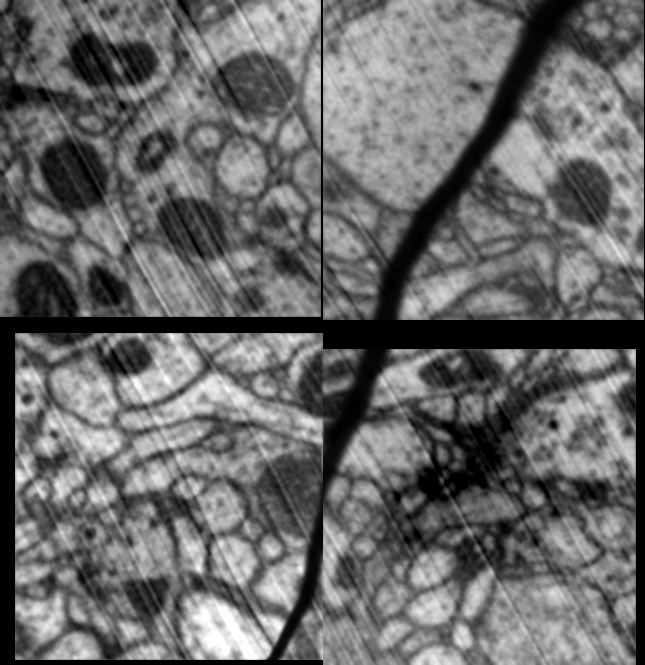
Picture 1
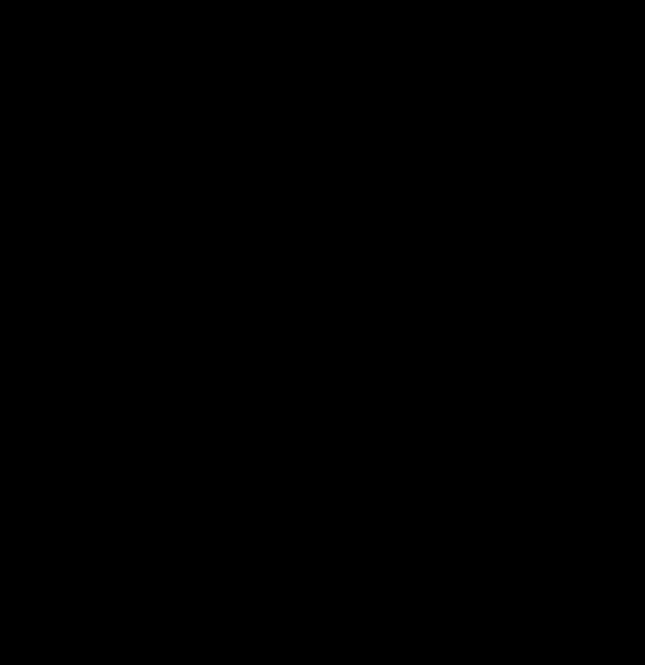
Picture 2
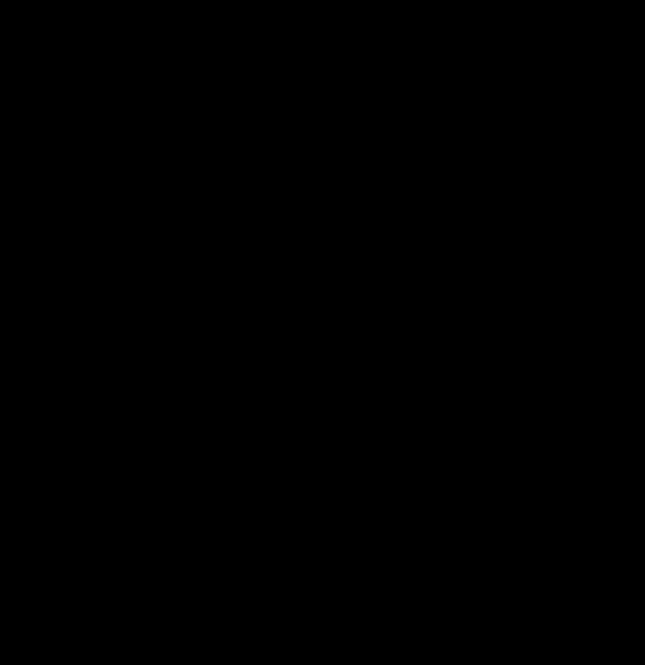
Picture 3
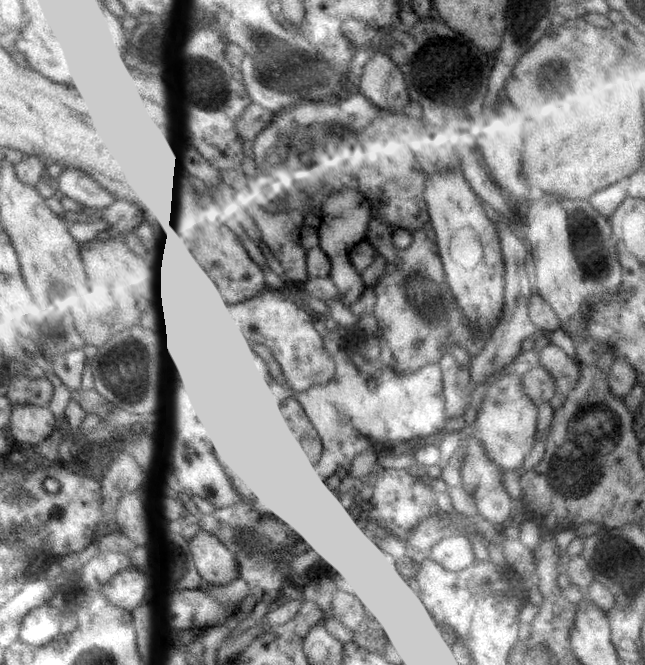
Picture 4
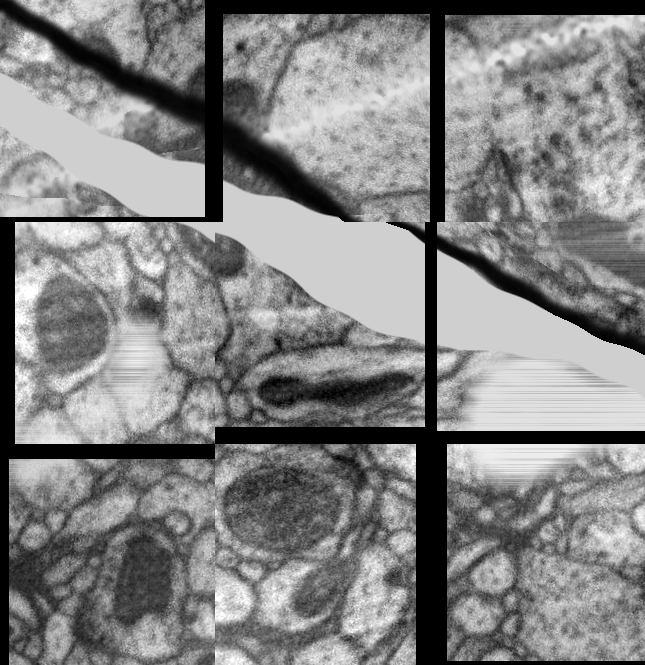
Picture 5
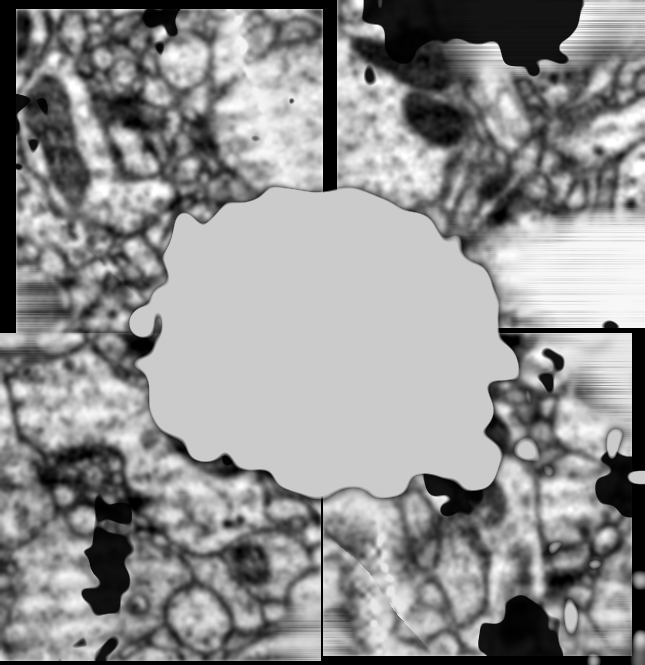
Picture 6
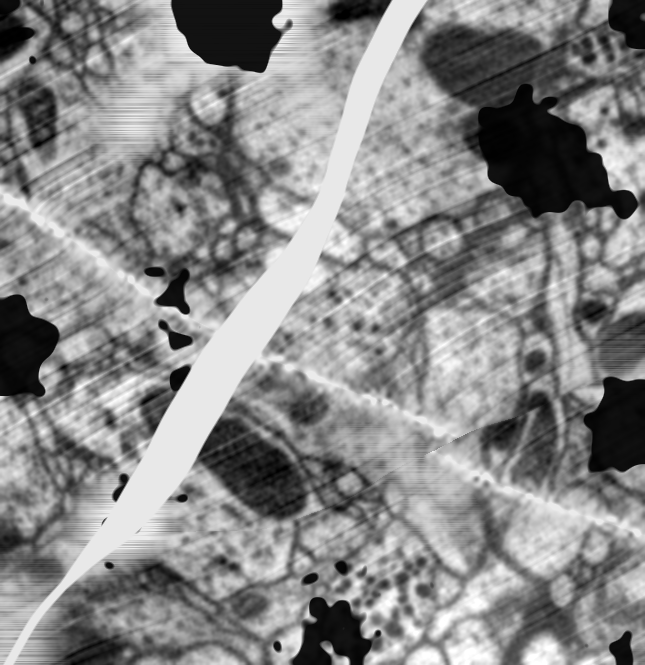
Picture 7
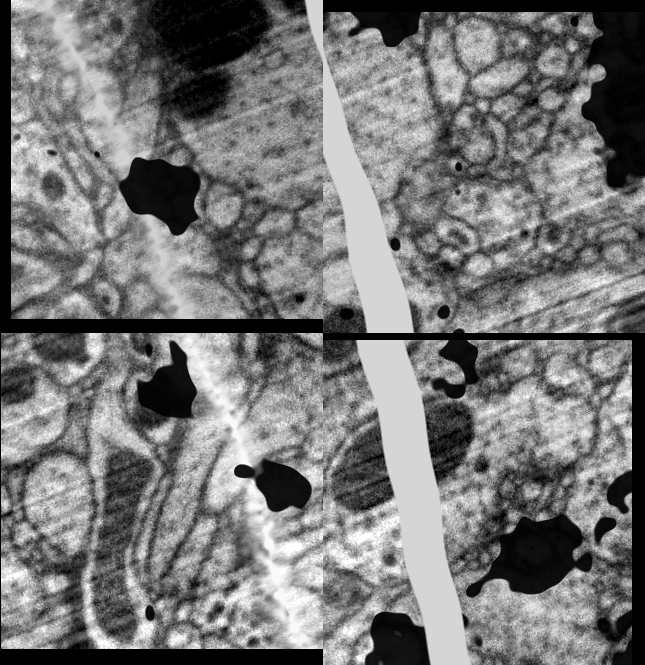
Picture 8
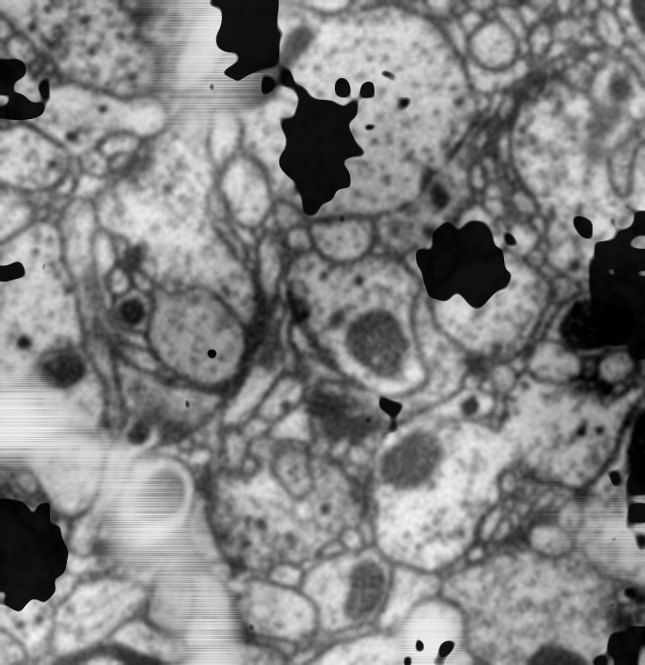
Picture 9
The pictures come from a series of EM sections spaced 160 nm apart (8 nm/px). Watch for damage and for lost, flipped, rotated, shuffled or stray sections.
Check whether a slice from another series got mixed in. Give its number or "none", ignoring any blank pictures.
4

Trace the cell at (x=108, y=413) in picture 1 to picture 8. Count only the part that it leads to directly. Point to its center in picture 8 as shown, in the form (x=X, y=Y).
(x=58, y=497)

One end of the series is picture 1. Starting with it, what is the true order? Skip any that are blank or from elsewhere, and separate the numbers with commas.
1, 5, 9, 6, 8, 7

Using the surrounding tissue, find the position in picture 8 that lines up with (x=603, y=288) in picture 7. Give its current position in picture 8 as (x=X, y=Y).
(x=96, y=275)

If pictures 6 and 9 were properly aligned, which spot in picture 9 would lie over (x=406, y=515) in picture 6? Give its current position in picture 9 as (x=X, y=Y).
(x=238, y=500)

